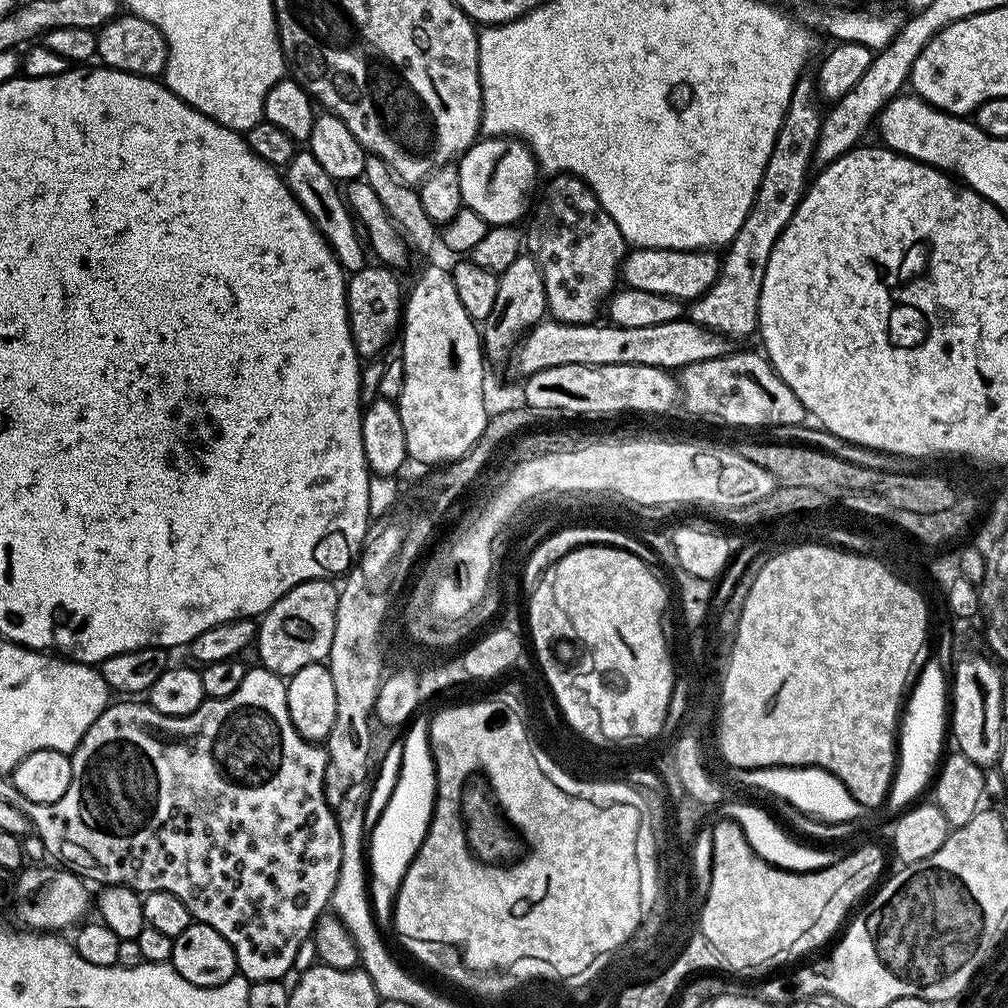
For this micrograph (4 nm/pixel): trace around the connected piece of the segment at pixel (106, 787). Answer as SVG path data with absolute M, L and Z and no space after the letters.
M263 666L255 667L249 667L245 671L242 682L239 684L238 690L234 690L234 694L230 694L226 698L218 698L217 700L205 699L204 703L198 706L198 710L194 710L194 714L189 716L158 714L158 710L151 708L147 702L137 702L132 698L121 699L119 701L121 704L116 704L116 702L109 703L108 707L104 709L104 713L92 723L90 730L86 730L86 734L80 743L78 754L72 756L72 781L70 786L66 786L66 794L62 794L62 798L58 798L58 802L50 802L49 804L25 803L23 805L28 821L32 823L32 832L44 843L45 853L49 857L53 856L56 859L53 861L75 870L81 877L87 878L89 881L97 880L97 885L100 886L133 888L135 892L141 894L165 892L166 894L174 894L174 898L182 898L182 902L186 902L186 910L190 910L193 921L218 930L218 934L222 934L222 938L226 938L226 942L230 942L230 946L236 955L236 966L239 975L245 976L250 982L258 980L284 980L287 977L286 974L293 971L292 968L294 966L294 958L297 957L298 946L313 935L317 920L325 915L326 909L332 903L332 892L336 889L338 874L340 873L340 863L342 862L340 820L337 813L333 812L332 807L326 802L326 794L324 793L324 775L328 765L328 753L319 743L303 740L298 734L298 730L294 730L294 722L290 722L290 710L286 702L287 683L268 668Z

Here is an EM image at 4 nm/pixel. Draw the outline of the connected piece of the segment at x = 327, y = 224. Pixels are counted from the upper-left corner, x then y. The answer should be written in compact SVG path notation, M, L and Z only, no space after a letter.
M307 150L297 151L293 160L286 165L286 179L294 198L300 203L302 210L306 210L308 217L316 223L316 230L324 235L336 256L336 261L345 273L351 274L369 267L370 256L366 251L365 241L358 231L357 221L344 199L337 181L332 180L330 174L326 174L326 170L322 170L322 166L318 166L318 158L314 158L314 154Z

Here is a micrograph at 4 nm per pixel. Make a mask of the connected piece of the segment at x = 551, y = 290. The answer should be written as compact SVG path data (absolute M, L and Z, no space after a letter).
M556 174L549 180L552 181L548 184L548 193L539 197L528 232L526 228L526 252L536 259L536 264L540 267L548 303L547 315L564 324L591 324L599 317L596 315L599 314L600 307L603 304L605 307L606 301L617 291L616 280L618 284L626 259L626 241L614 218L610 218L610 214L602 210L596 195L580 179L567 174Z

